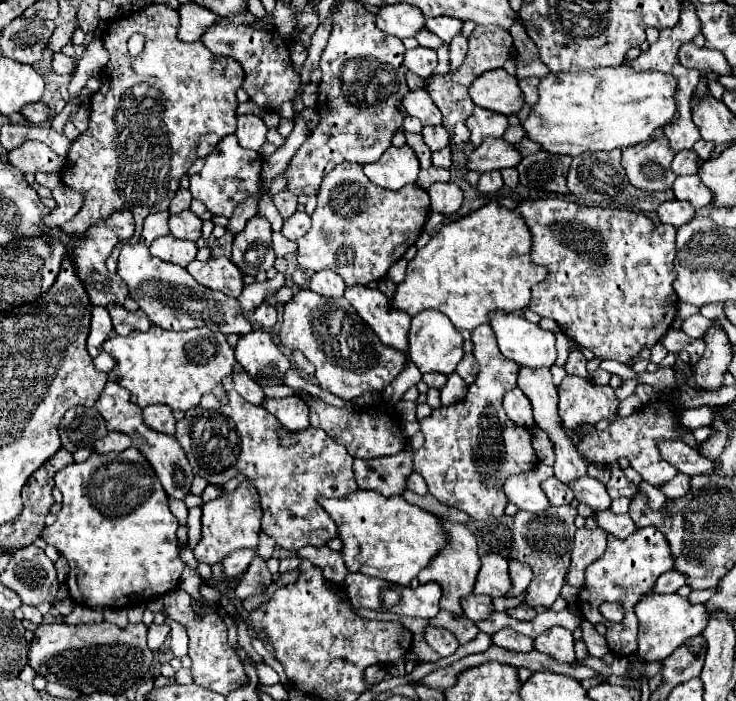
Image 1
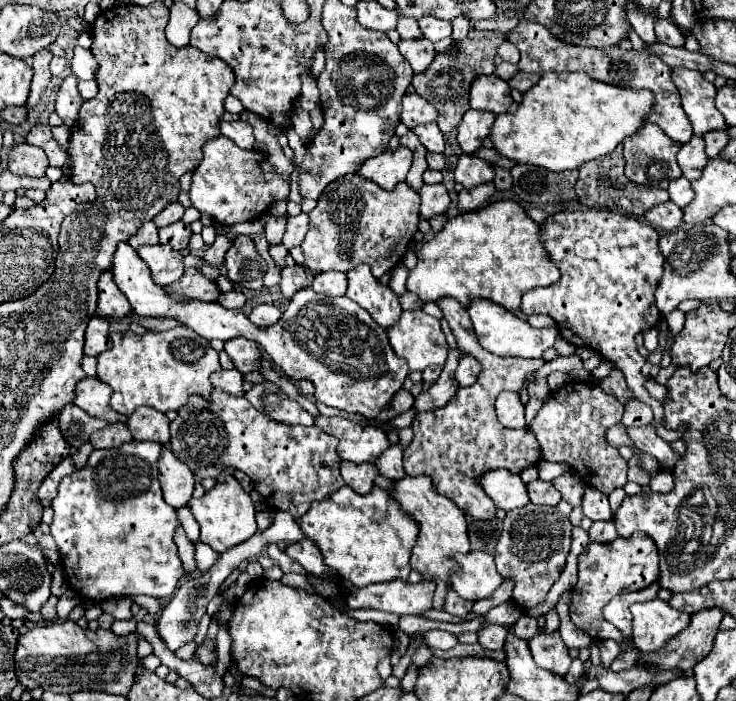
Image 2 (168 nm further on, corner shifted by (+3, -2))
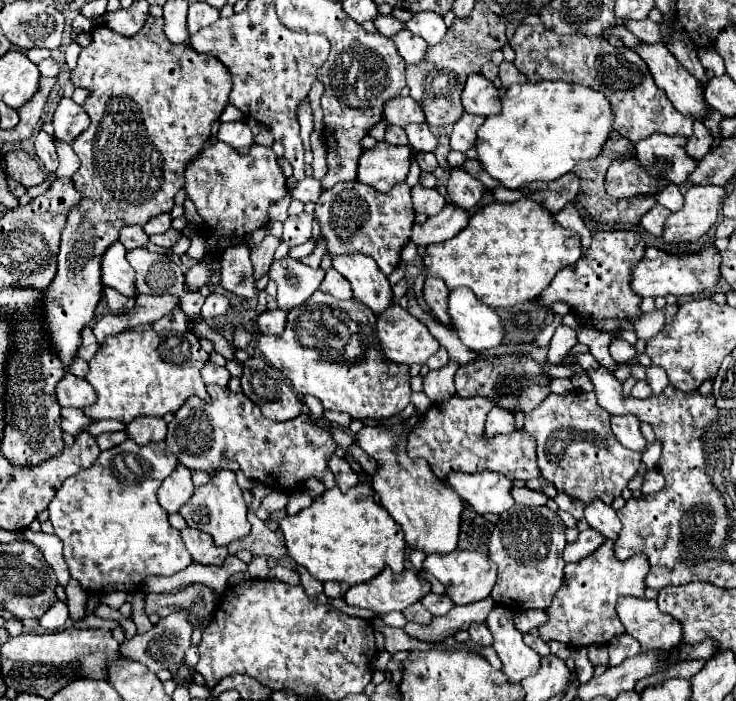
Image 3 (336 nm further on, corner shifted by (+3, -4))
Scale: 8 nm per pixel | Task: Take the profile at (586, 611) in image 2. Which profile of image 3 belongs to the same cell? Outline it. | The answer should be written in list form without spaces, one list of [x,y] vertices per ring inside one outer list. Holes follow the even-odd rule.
[[[606,540],[594,554],[590,554],[588,558],[576,562],[576,564],[566,564],[564,568],[564,578],[566,578],[566,586],[562,586],[550,608],[546,610],[548,614],[548,620],[538,626],[538,634],[544,642],[562,642],[570,648],[582,648],[582,646],[592,646],[592,644],[608,644],[614,636],[620,636],[624,634],[624,626],[622,622],[616,618],[616,600],[620,596],[644,596],[644,590],[646,590],[646,584],[644,584],[644,578],[648,574],[648,560],[644,556],[632,556],[624,562],[616,560],[614,558],[614,542],[612,540]]]

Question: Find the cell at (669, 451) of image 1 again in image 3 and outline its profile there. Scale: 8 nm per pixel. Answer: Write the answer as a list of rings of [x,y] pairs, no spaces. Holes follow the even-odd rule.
[[[632,414],[612,416],[610,422],[612,422],[612,432],[622,446],[636,452],[642,452],[646,448],[646,440],[640,434],[640,420],[636,420],[636,416]]]

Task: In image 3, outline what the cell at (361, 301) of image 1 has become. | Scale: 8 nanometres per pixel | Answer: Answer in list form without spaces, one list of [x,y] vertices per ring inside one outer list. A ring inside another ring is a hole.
[[[360,252],[332,256],[332,266],[352,284],[354,298],[366,304],[374,314],[392,306],[390,282],[370,256]]]

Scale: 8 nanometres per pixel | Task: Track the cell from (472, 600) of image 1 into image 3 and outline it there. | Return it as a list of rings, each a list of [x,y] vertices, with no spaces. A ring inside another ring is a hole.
[[[434,592],[426,594],[424,600],[420,600],[422,606],[432,614],[432,616],[442,616],[444,612],[450,612],[454,606],[452,606],[452,600],[448,596],[438,596]]]

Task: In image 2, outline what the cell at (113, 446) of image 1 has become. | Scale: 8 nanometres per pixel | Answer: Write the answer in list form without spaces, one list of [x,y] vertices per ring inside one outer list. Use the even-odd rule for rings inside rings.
[[[110,424],[104,430],[92,434],[90,444],[100,450],[100,448],[116,448],[128,440],[132,440],[132,434],[126,428],[126,424]]]

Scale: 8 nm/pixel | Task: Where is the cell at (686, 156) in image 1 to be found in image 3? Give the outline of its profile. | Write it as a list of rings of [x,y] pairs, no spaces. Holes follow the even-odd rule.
[[[694,122],[694,134],[688,138],[686,142],[686,150],[692,158],[700,160],[704,154],[710,152],[710,146],[712,146],[712,134],[710,130],[702,124],[702,122]]]

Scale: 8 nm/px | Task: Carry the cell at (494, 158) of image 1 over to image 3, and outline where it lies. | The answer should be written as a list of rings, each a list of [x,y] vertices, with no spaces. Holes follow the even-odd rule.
[[[454,168],[450,172],[446,188],[448,188],[446,204],[462,208],[462,210],[472,210],[480,202],[482,194],[486,192],[484,186],[474,176],[470,176],[468,172],[460,168]]]

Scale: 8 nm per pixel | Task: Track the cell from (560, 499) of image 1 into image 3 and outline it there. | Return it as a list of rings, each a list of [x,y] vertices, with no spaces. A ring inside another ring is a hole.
[[[512,488],[512,498],[516,504],[524,506],[542,506],[548,502],[548,498],[542,492],[534,492],[528,488]]]

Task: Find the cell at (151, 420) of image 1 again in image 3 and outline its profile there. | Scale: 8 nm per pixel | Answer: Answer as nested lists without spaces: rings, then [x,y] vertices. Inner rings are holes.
[[[136,418],[126,426],[126,432],[130,440],[136,444],[150,444],[150,442],[160,442],[166,438],[166,422],[162,418]]]

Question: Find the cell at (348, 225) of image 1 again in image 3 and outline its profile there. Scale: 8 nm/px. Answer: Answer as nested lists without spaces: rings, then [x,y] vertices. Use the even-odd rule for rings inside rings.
[[[352,180],[336,184],[330,190],[324,190],[320,200],[316,202],[314,216],[320,220],[328,254],[368,254],[376,260],[378,268],[386,276],[390,276],[390,272],[400,264],[400,252],[404,244],[410,240],[416,214],[412,208],[410,188],[406,182],[400,182],[392,186],[388,194],[382,194],[358,180]]]

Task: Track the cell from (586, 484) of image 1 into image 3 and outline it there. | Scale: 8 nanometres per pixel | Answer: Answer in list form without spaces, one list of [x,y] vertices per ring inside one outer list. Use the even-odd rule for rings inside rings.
[[[594,500],[592,504],[586,506],[584,510],[584,518],[590,524],[592,530],[596,530],[598,534],[602,534],[606,540],[618,540],[618,532],[620,532],[620,520],[614,512],[612,506],[606,506],[600,500]]]

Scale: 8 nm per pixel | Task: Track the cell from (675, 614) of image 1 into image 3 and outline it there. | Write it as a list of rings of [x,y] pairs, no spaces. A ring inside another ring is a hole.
[[[620,598],[616,612],[626,628],[626,634],[640,642],[642,652],[672,650],[682,640],[680,622],[666,612],[660,612],[656,600]]]

